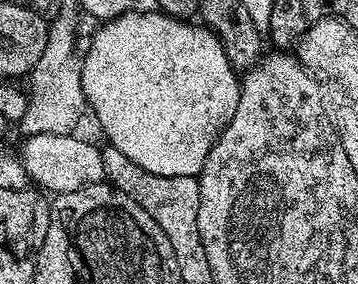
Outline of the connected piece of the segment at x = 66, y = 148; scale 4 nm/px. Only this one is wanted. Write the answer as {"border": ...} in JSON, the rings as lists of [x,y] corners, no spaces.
{"border":[[[70,134],[32,135],[22,146],[20,161],[26,170],[27,179],[43,191],[51,190],[54,196],[76,192],[103,181],[106,176],[101,149],[82,138],[73,138]]]}

